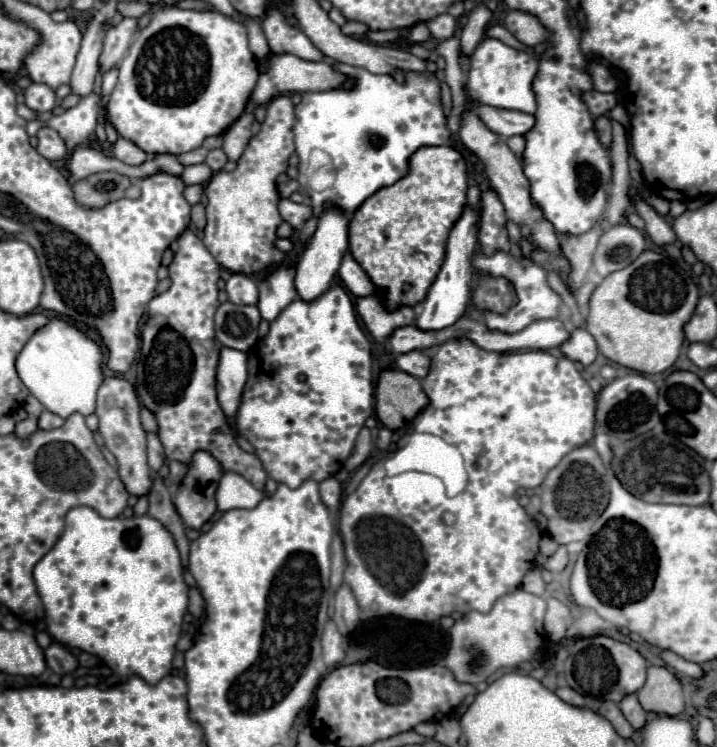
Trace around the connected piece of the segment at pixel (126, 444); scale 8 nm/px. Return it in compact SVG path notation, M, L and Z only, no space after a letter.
M121 376L103 380L97 392L97 412L95 412L99 416L99 432L105 440L105 446L119 462L119 476L123 484L127 486L129 494L135 494L135 496L143 496L151 488L151 478L149 478L151 468L147 466L145 430L139 420L139 410L141 410L141 404L131 382L127 382Z

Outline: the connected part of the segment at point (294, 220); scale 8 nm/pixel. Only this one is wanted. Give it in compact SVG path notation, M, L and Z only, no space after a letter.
M281 200L279 212L281 212L281 218L289 222L295 230L301 230L303 224L313 216L313 208L309 204L295 204L291 200Z

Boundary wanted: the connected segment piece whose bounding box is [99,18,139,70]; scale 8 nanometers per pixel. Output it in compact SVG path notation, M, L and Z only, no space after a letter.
M123 18L117 26L111 26L103 40L99 66L103 70L109 70L111 66L119 64L137 32L139 32L139 18Z

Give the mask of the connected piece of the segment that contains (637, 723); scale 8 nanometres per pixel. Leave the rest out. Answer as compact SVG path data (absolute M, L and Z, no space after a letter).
M635 694L625 696L625 700L621 700L621 704L619 704L619 710L623 712L623 716L629 720L629 724L631 724L635 730L641 730L641 728L645 726L647 714L645 714L645 710L639 706Z

